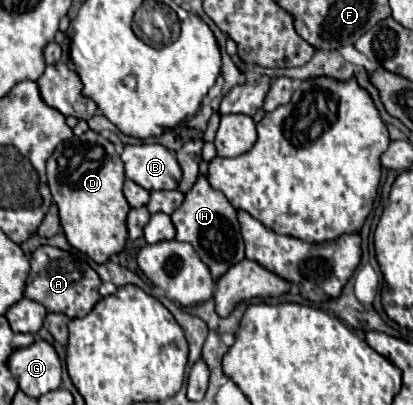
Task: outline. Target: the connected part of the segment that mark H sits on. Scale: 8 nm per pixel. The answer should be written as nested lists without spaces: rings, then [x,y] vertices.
[[[204,176],[196,180],[196,186],[186,194],[182,206],[172,214],[172,222],[176,226],[176,240],[190,242],[202,262],[210,268],[212,278],[220,278],[234,262],[244,260],[244,242],[240,234],[240,224],[236,218],[236,210],[226,200],[222,192],[216,192]]]

